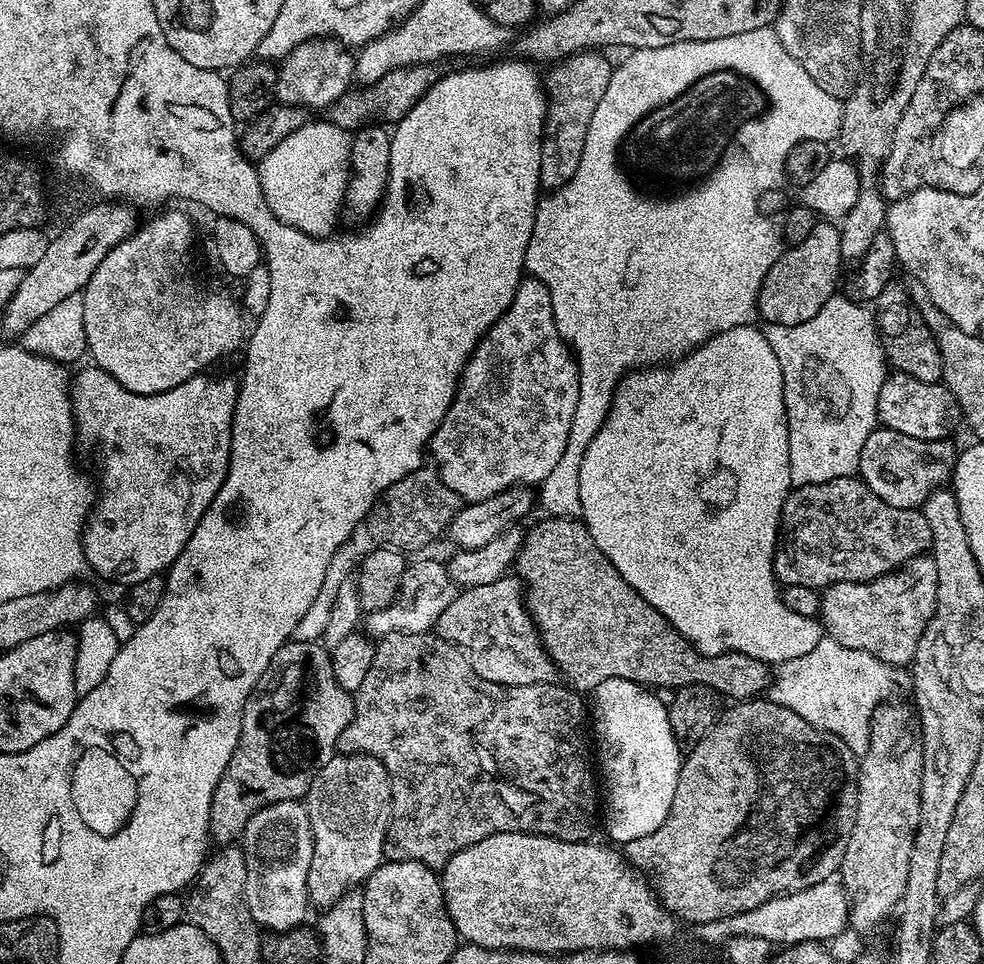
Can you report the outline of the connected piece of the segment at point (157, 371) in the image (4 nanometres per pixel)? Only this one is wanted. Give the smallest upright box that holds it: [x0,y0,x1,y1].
[82,212,246,394]

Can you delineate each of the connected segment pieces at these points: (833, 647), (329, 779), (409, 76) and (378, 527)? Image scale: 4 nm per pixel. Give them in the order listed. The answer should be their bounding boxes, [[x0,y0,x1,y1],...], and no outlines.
[[766,636,896,756],[302,754,392,909],[326,64,438,130],[366,466,461,554]]

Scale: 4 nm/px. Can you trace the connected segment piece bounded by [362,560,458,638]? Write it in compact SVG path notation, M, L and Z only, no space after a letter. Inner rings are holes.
M416 560L407 565L402 574L402 582L394 602L382 610L367 613L362 620L362 628L369 637L379 638L395 632L418 634L433 631L442 618L442 610L454 602L458 586L450 578L447 567L436 560Z

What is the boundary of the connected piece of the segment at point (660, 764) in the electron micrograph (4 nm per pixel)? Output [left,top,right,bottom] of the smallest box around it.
[590,678,682,846]

